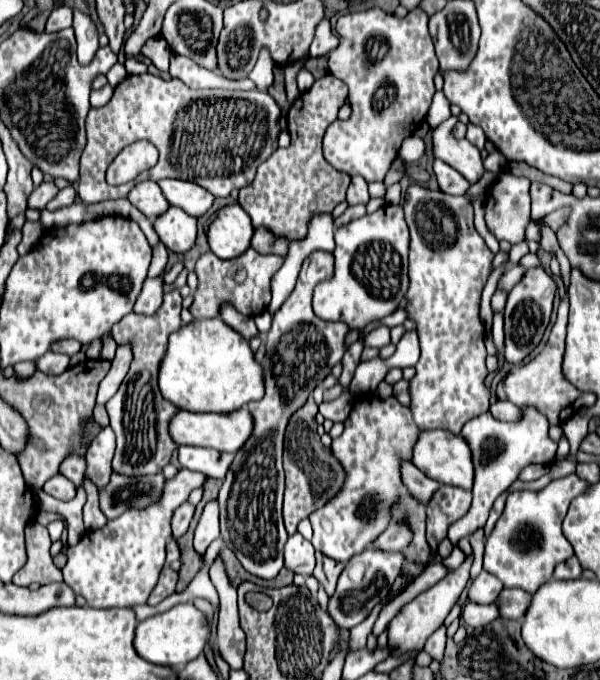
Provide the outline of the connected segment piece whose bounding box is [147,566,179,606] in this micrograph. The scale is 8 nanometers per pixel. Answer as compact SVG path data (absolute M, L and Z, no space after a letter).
M165 566L165 568L163 568L163 572L161 572L161 578L159 578L159 584L157 584L157 586L155 586L155 590L151 592L151 596L149 596L147 604L155 606L155 604L159 604L163 598L171 596L171 594L175 592L177 580L179 580L179 574L177 574L175 570L171 570L169 566Z

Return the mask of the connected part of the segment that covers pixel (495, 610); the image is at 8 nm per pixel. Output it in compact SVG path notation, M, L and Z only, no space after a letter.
M467 602L463 608L463 622L467 626L485 626L487 622L493 622L495 618L499 618L499 606L497 604L475 604L475 602Z

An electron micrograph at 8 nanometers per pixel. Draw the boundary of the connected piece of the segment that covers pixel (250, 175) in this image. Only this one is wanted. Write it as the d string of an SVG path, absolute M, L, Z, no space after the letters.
M149 72L127 76L115 88L113 98L105 106L91 108L87 114L87 146L81 156L79 196L87 204L127 198L127 194L135 186L135 180L121 186L109 186L105 182L105 170L109 162L113 162L113 158L121 152L121 146L127 146L135 140L145 140L145 138L159 148L159 162L151 170L143 172L137 178L137 182L149 180L149 178L153 178L155 182L163 178L179 178L207 188L213 196L229 196L233 188L249 186L255 180L255 172L259 164L265 162L277 150L277 138L281 132L279 116L281 116L281 110L275 104L275 100L261 90L251 90L251 92L191 90L177 78L163 80Z

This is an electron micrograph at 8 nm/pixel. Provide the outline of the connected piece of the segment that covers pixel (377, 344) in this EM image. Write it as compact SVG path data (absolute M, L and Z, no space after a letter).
M377 326L371 332L359 330L359 336L363 338L363 344L365 346L371 346L371 348L383 348L383 346L387 346L391 342L389 328L387 326Z

